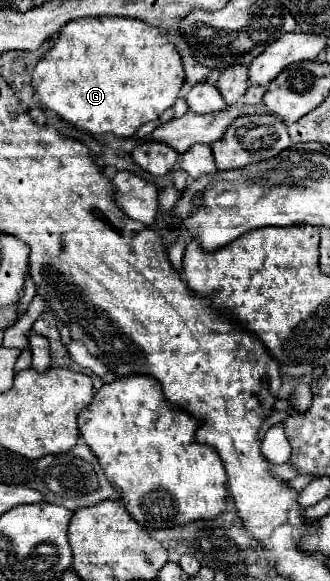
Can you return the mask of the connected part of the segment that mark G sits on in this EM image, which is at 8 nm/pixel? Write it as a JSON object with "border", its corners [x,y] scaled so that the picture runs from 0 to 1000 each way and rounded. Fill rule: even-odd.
{"border":[[[248,29],[206,36],[170,74],[115,105],[97,126],[97,153],[115,177],[170,194],[182,205],[279,232],[339,229],[358,236],[406,236],[424,215],[473,208],[509,184],[527,181],[552,146],[558,112],[515,64],[479,46],[394,29]]]}

